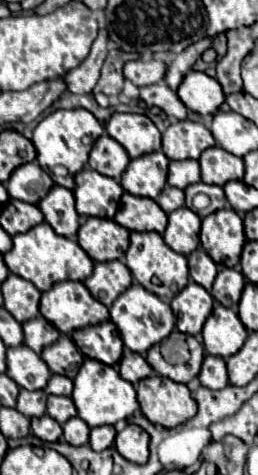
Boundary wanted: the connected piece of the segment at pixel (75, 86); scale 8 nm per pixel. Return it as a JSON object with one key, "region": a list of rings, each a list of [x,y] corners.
{"region":[[[102,29],[98,33],[94,45],[92,45],[92,51],[90,51],[88,59],[80,67],[68,71],[62,77],[64,83],[66,83],[66,89],[70,93],[78,93],[78,95],[92,93],[92,89],[94,89],[94,85],[96,85],[96,81],[100,77],[100,67],[102,67],[102,63],[106,59],[106,43],[108,43],[108,33]]]}

